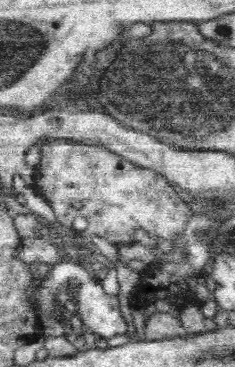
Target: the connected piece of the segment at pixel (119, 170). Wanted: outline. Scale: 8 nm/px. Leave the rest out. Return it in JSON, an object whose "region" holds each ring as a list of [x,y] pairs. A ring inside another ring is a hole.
{"region":[[[50,138],[41,142],[39,147],[41,161],[35,167],[36,173],[34,173],[34,183],[31,187],[52,207],[61,229],[72,229],[72,223],[76,217],[82,217],[88,221],[84,231],[74,230],[79,236],[79,241],[89,241],[90,237],[98,235],[119,249],[126,244],[136,242],[133,238],[135,229],[143,229],[154,239],[160,237],[166,241],[182,235],[182,227],[190,219],[192,212],[162,175],[147,170],[138,163],[132,163],[103,146]]]}

